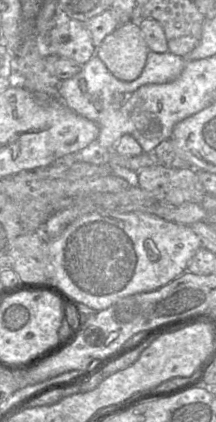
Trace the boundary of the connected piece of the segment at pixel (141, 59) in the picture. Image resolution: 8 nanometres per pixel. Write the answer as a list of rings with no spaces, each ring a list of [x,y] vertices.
[[[129,22],[106,36],[95,55],[117,79],[131,82],[142,74],[149,51],[139,23]]]

